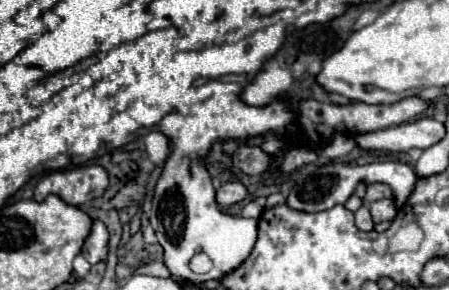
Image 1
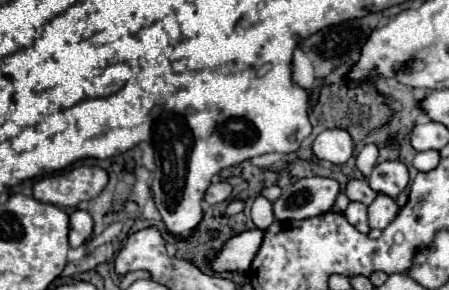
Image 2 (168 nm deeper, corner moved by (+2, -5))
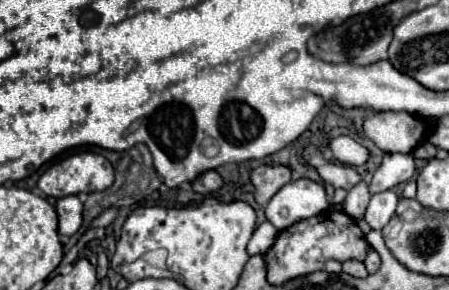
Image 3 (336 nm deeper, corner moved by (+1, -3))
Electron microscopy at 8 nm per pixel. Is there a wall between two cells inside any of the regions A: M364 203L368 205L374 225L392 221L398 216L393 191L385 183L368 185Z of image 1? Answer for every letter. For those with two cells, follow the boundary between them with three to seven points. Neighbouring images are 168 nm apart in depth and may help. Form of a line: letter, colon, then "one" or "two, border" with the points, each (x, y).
A: two, border (393, 199), (381, 198), (366, 203)

